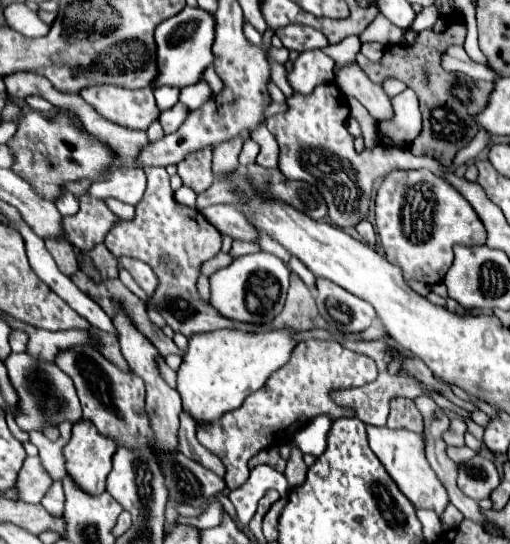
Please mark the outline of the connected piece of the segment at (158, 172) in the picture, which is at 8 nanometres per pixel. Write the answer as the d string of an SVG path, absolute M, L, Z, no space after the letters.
M146 169L146 179L148 187L140 205L136 205L136 217L132 221L118 221L116 229L112 229L106 237L106 247L118 257L128 255L148 263L154 269L160 285L148 305L162 311L168 325L176 333L192 337L196 333L210 333L224 327L242 329L244 323L224 319L210 303L200 299L196 289L202 263L220 251L220 233L204 219L200 211L174 201L166 169Z

